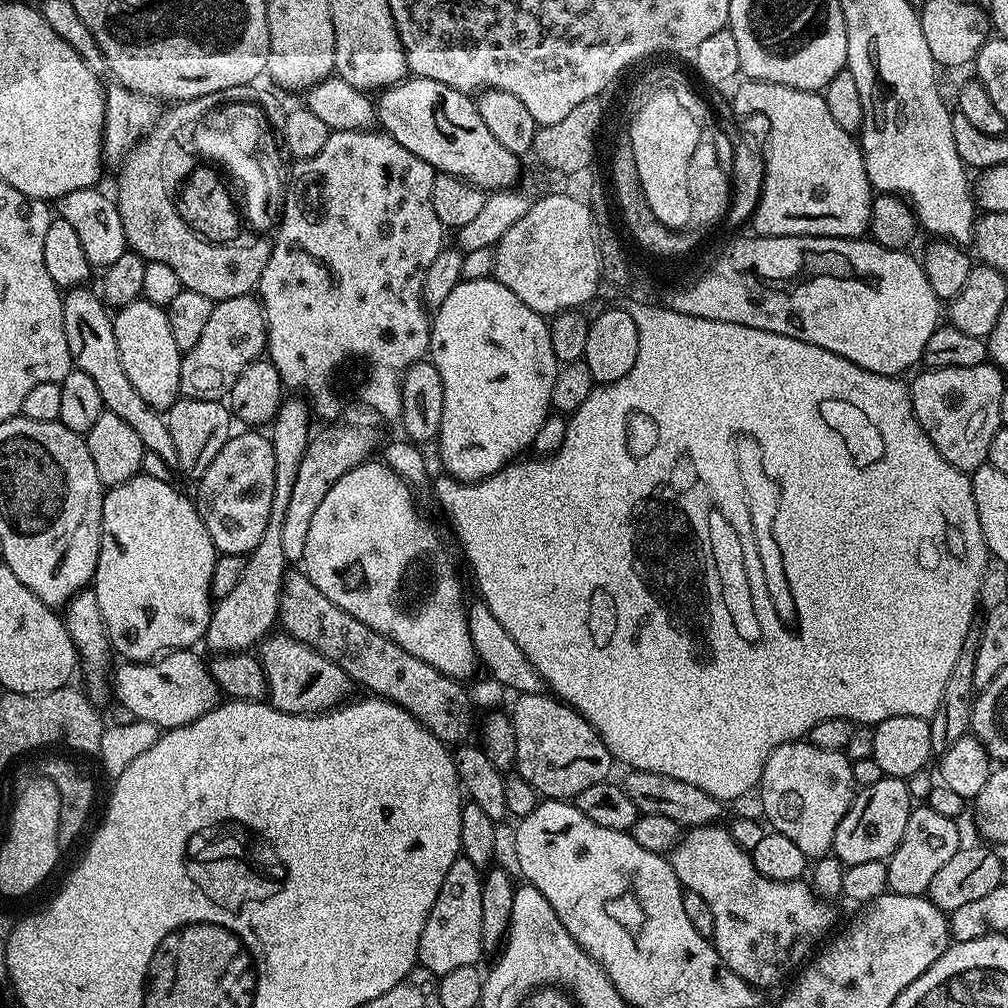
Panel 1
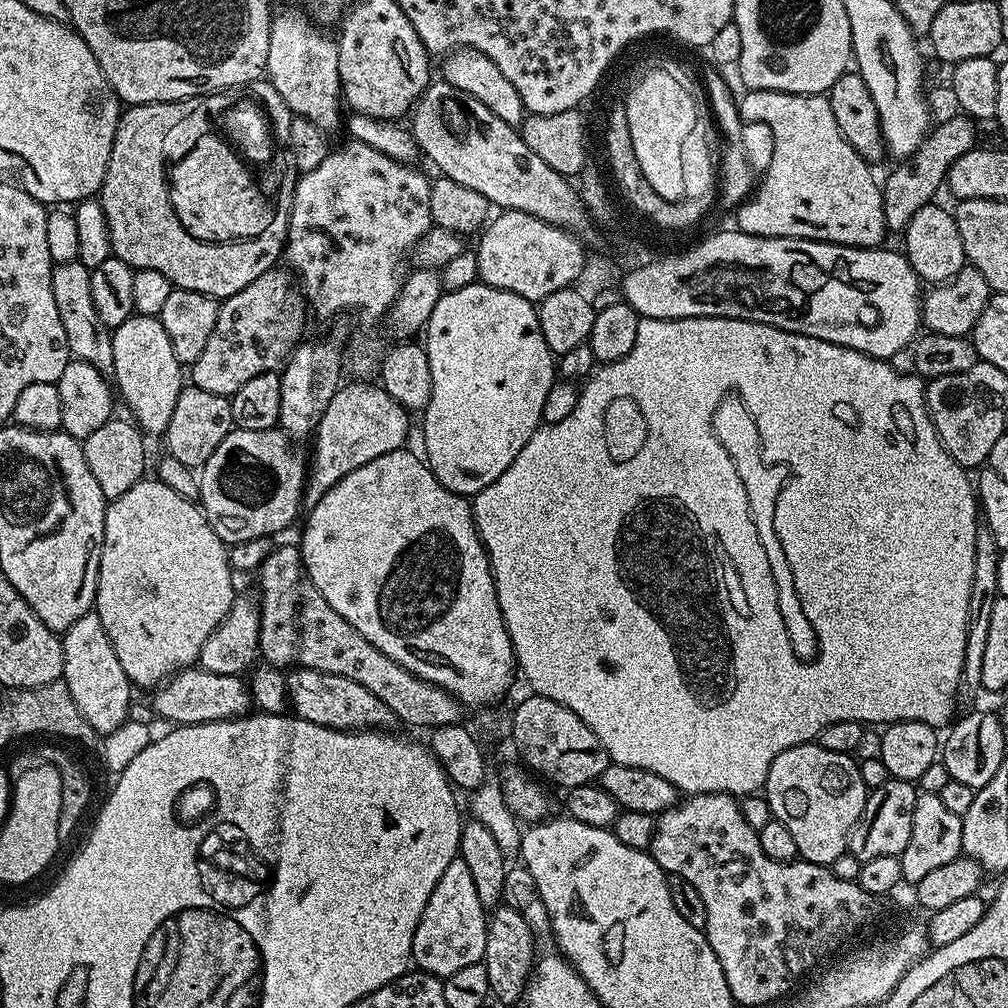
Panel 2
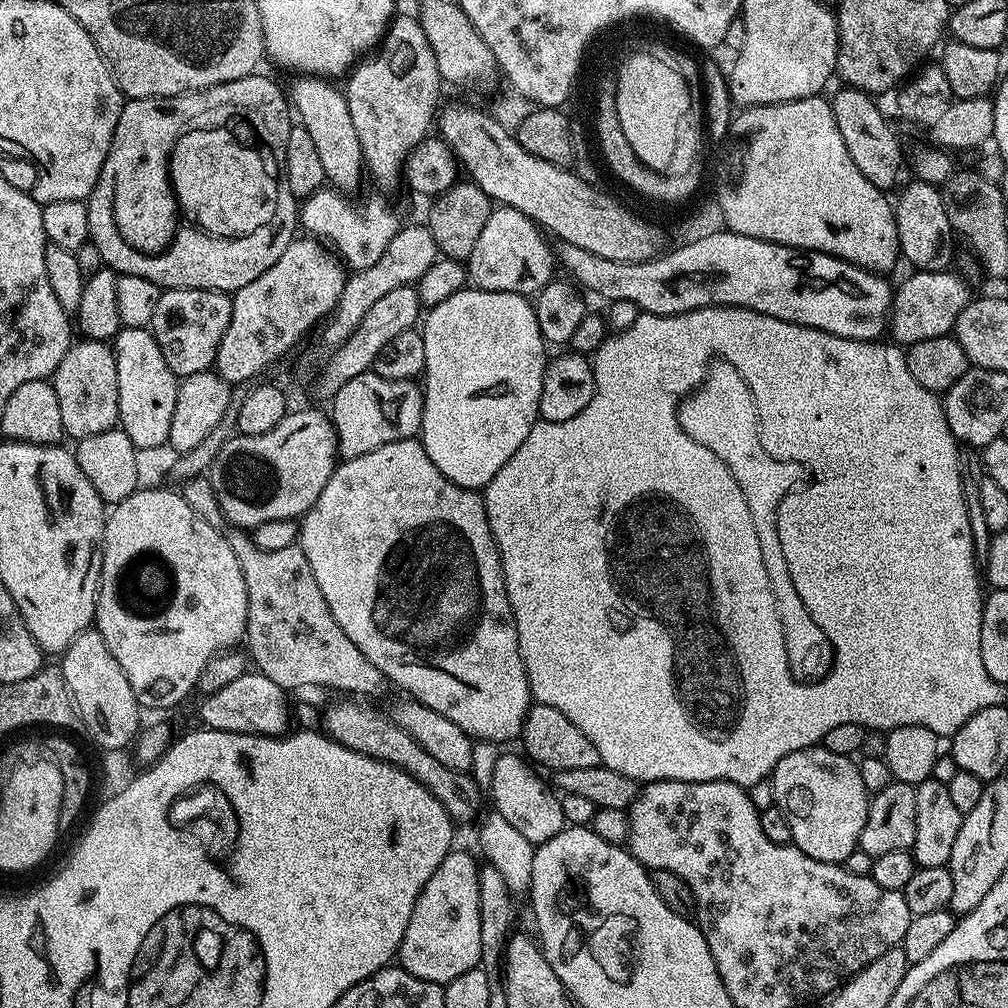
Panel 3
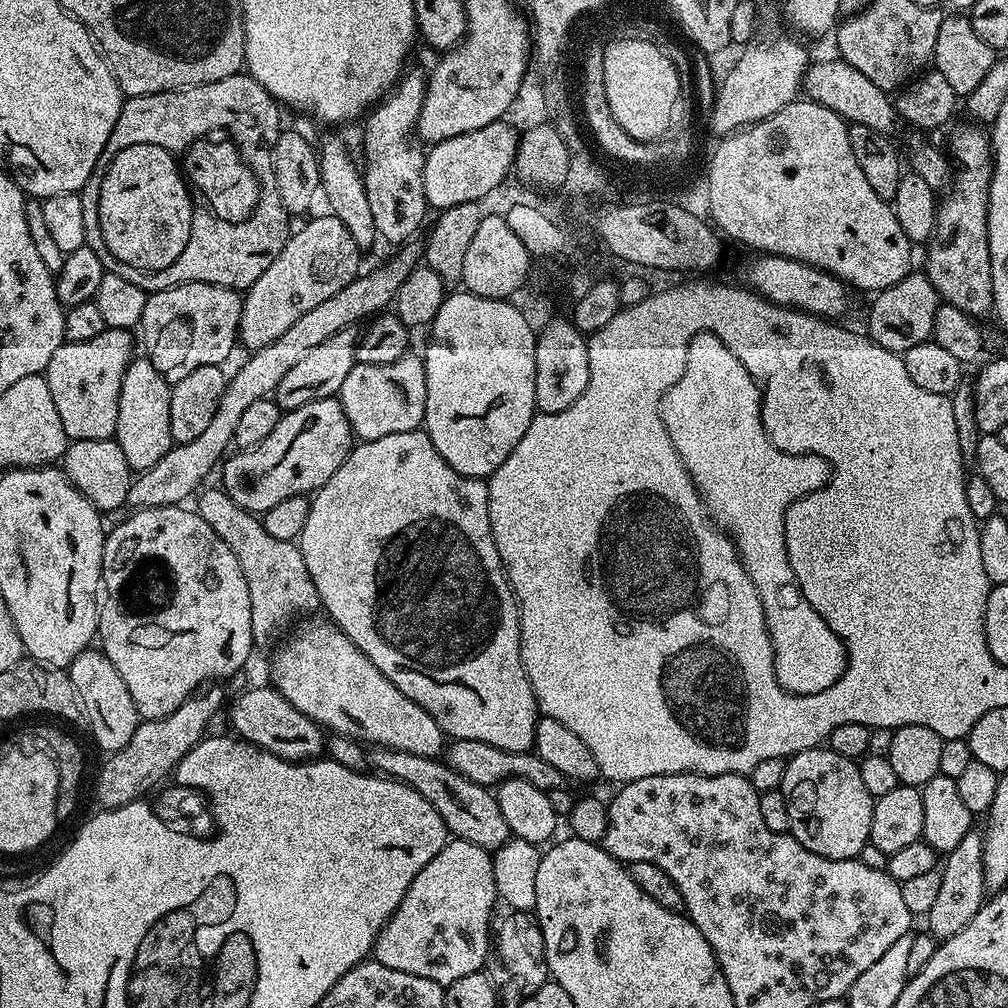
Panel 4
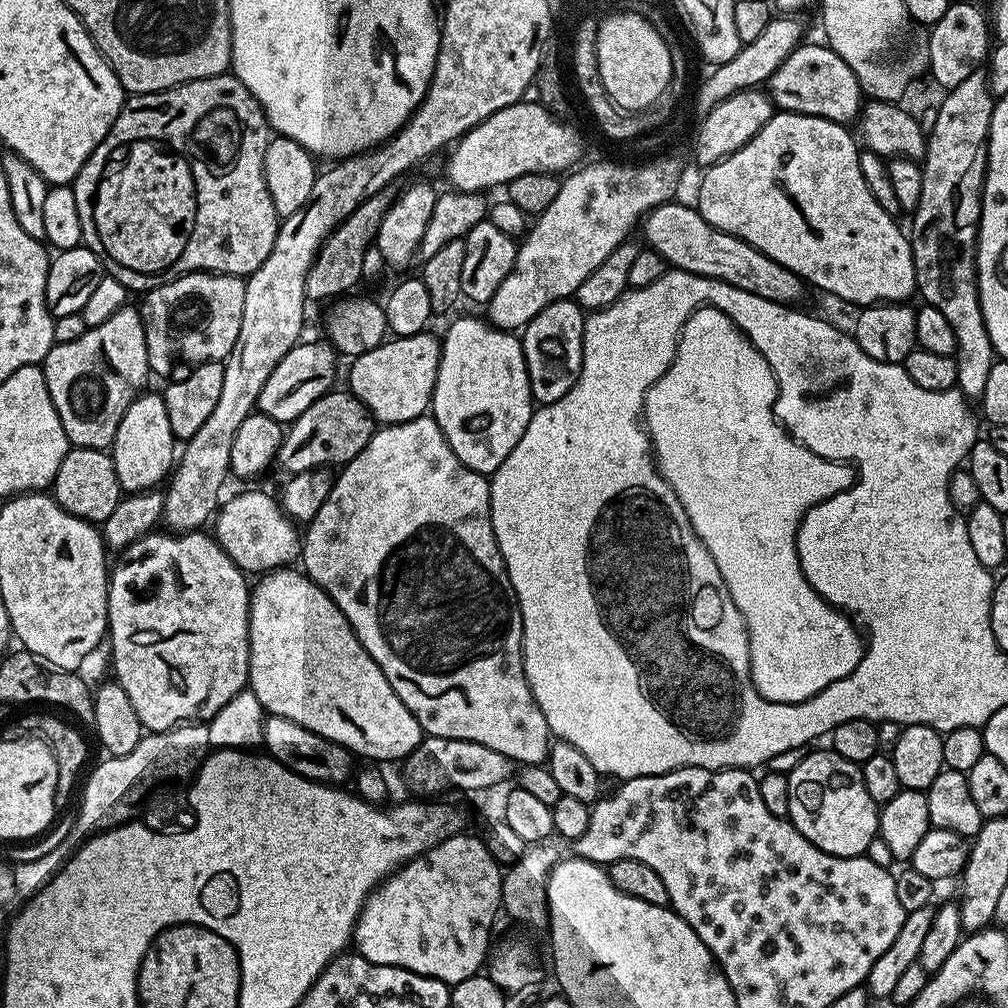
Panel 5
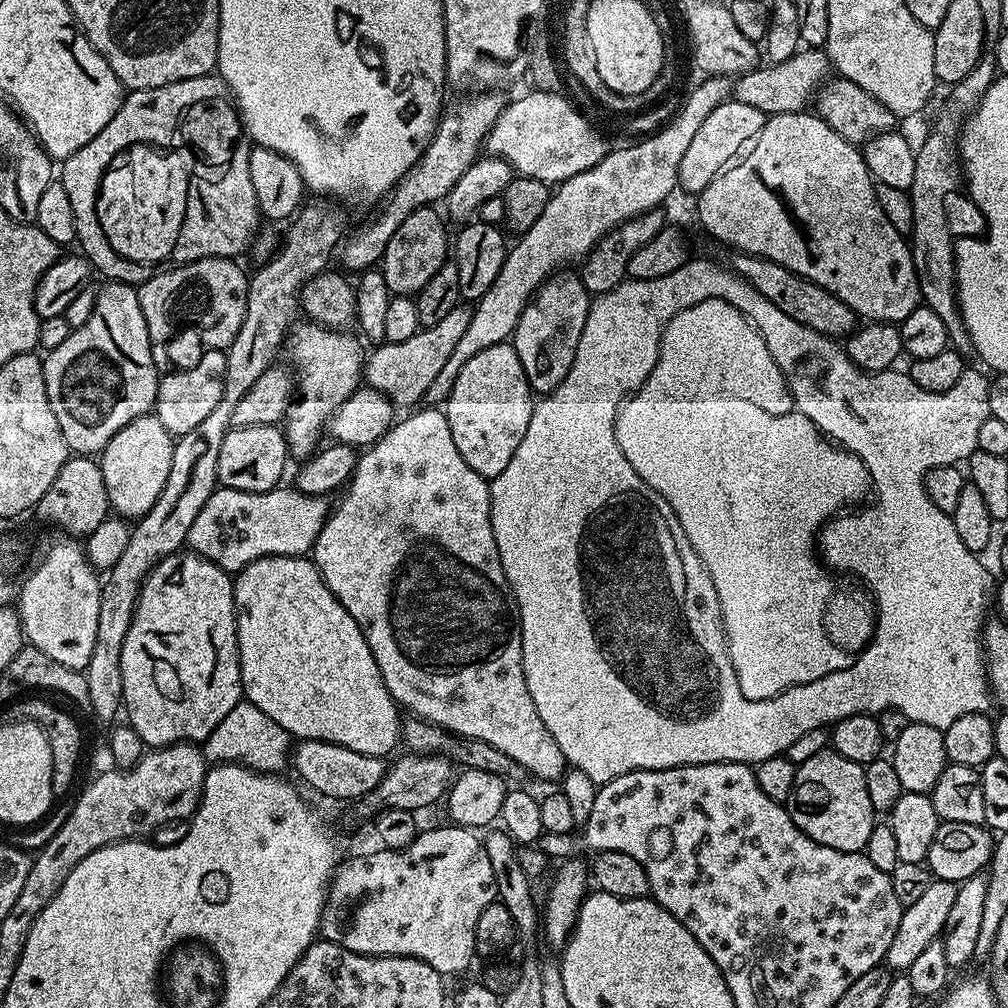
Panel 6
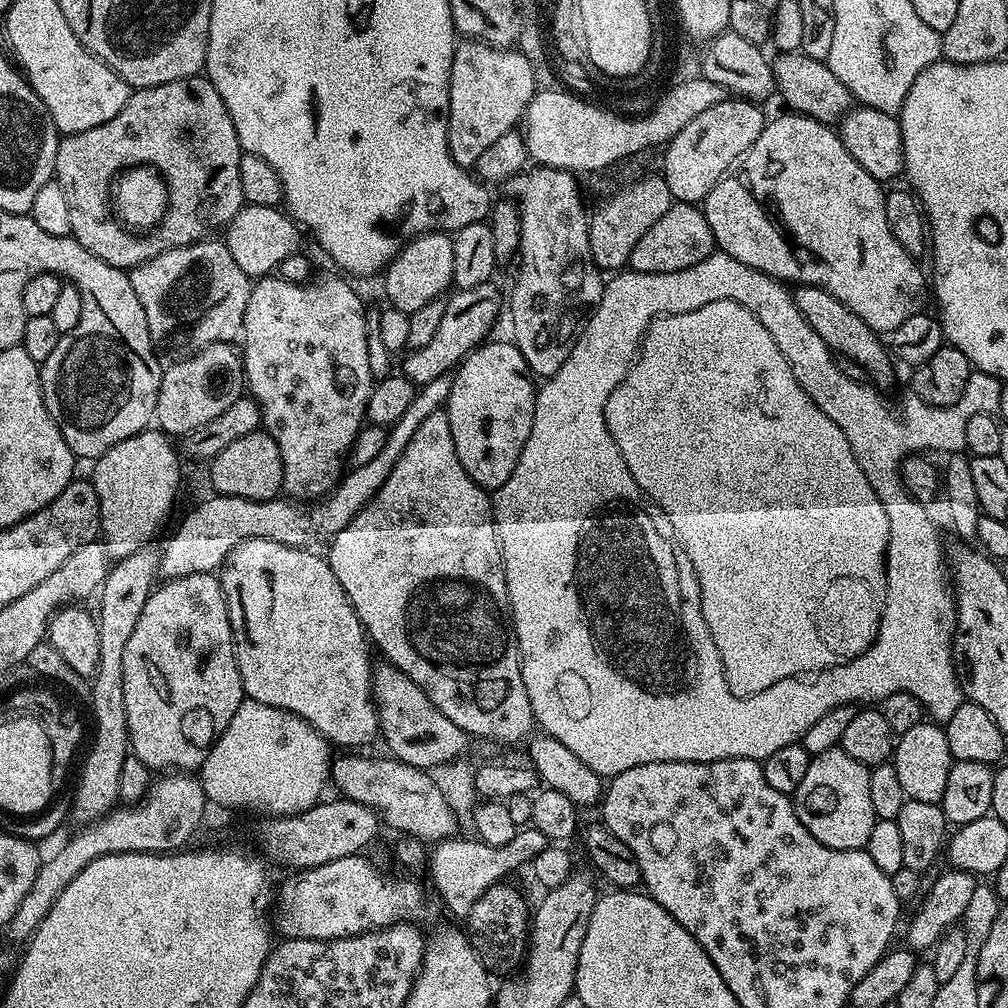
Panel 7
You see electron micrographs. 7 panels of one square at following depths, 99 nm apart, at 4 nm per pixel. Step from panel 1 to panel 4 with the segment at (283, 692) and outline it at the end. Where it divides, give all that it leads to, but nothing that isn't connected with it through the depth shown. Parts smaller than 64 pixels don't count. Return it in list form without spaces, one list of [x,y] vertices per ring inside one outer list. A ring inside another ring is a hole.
[[[379,746],[373,747],[367,755],[369,765],[377,773],[401,780],[406,786],[418,790],[418,794],[422,794],[422,798],[426,798],[426,802],[438,810],[442,822],[455,839],[474,842],[474,846],[482,846],[489,854],[495,853],[510,839],[506,819],[502,816],[492,788],[484,788],[478,782],[470,782],[470,778],[462,778],[462,774],[458,774],[446,762],[431,756],[406,754],[402,750]]]

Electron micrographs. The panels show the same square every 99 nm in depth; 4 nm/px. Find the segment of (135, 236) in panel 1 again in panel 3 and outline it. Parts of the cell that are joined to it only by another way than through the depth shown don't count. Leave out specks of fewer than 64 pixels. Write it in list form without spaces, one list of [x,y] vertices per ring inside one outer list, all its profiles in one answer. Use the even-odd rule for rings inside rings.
[[[253,74],[247,76],[246,78],[238,78],[234,82],[216,84],[213,86],[213,88],[202,89],[201,92],[184,92],[181,94],[181,96],[151,96],[150,98],[142,98],[141,100],[129,99],[127,103],[125,103],[122,114],[118,118],[118,126],[112,135],[110,150],[104,159],[102,174],[98,174],[98,182],[94,186],[94,190],[89,194],[86,201],[88,206],[88,234],[90,237],[90,242],[94,246],[98,246],[98,254],[100,255],[101,261],[103,261],[107,267],[111,268],[113,272],[122,276],[125,276],[126,274],[138,274],[138,278],[150,278],[150,282],[154,282],[161,290],[167,290],[169,288],[201,288],[202,290],[214,290],[215,292],[227,292],[229,294],[235,294],[235,292],[238,291],[238,289],[240,289],[242,286],[246,286],[250,282],[254,282],[254,278],[258,278],[258,274],[266,274],[266,270],[270,270],[270,266],[274,266],[274,262],[278,262],[278,258],[282,258],[282,250],[286,250],[286,246],[290,246],[290,242],[292,240],[260,240],[260,242],[254,242],[254,244],[250,242],[250,244],[248,244],[248,250],[254,254],[254,258],[228,258],[228,256],[226,256],[226,252],[232,252],[230,248],[234,248],[234,246],[242,248],[244,244],[240,244],[240,242],[238,242],[238,244],[232,244],[232,234],[230,234],[230,232],[214,232],[214,230],[212,230],[212,242],[214,242],[214,246],[206,246],[206,250],[220,250],[220,252],[192,252],[192,228],[190,228],[190,226],[188,226],[188,222],[186,222],[186,226],[184,226],[184,234],[182,234],[182,236],[176,240],[176,244],[174,244],[174,246],[172,246],[172,250],[168,252],[168,258],[148,260],[148,258],[142,258],[142,256],[136,256],[134,252],[128,252],[128,250],[122,246],[122,242],[120,242],[120,238],[118,238],[118,234],[116,234],[116,230],[114,230],[114,226],[112,226],[112,220],[110,220],[110,194],[112,194],[112,168],[114,168],[114,164],[120,164],[120,162],[124,162],[124,160],[142,158],[142,156],[162,156],[162,154],[164,154],[164,160],[166,160],[166,164],[170,164],[170,178],[172,178],[172,176],[174,176],[174,156],[176,156],[176,148],[178,148],[180,128],[182,128],[182,126],[184,126],[184,124],[186,124],[186,122],[192,118],[192,106],[202,106],[202,104],[222,104],[222,102],[234,102],[234,104],[238,104],[238,106],[248,106],[248,108],[250,108],[250,118],[252,118],[254,122],[266,122],[266,134],[272,138],[272,146],[274,146],[274,148],[282,148],[282,144],[286,144],[286,138],[290,138],[290,130],[292,129],[294,123],[294,116],[290,111],[290,100],[286,95],[285,89],[283,92],[283,90],[280,89],[270,77],[260,75],[261,74]]]

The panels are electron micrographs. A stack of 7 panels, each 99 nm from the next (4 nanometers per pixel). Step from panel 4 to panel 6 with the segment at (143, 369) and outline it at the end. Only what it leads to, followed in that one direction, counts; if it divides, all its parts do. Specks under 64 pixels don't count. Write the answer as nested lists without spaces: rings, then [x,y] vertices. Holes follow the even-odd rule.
[[[155,414],[139,416],[122,426],[98,456],[111,511],[121,518],[139,518],[147,514],[150,506],[158,502],[162,486],[166,486],[173,458],[174,437],[162,422],[158,422]]]

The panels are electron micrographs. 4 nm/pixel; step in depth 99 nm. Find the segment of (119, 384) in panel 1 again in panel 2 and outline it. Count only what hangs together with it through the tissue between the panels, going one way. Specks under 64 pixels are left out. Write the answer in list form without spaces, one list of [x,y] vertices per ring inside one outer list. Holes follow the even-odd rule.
[[[77,259],[55,265],[52,269],[54,301],[66,330],[71,355],[82,362],[90,362],[90,366],[108,374],[114,366],[112,332],[104,325],[102,318],[98,318],[98,310],[94,310],[94,297],[90,295],[91,273],[92,269]]]

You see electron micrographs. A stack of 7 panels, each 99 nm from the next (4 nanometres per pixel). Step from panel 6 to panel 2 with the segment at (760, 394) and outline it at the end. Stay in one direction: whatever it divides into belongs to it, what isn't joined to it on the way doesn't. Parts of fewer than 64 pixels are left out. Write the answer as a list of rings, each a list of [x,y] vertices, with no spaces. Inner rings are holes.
[[[729,394],[720,401],[712,419],[712,429],[718,442],[722,442],[722,446],[730,454],[730,458],[742,478],[742,486],[746,490],[752,521],[758,530],[758,538],[766,550],[768,575],[774,585],[774,604],[780,617],[784,619],[784,629],[790,638],[790,646],[799,660],[805,662],[815,660],[818,650],[818,634],[814,634],[814,626],[810,626],[810,618],[806,618],[806,610],[802,610],[802,602],[798,598],[798,590],[794,586],[794,574],[790,574],[790,562],[786,562],[786,550],[782,550],[782,542],[778,542],[776,533],[776,503],[786,479],[785,469],[766,459],[765,453],[762,451],[758,426],[743,400],[735,395]]]

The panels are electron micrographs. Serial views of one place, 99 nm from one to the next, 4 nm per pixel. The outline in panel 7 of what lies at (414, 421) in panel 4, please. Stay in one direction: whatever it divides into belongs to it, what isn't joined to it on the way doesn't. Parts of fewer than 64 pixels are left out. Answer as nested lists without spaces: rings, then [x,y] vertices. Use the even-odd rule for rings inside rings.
[[[489,282],[453,291],[447,297],[442,322],[438,325],[434,338],[430,338],[426,346],[411,349],[403,357],[403,375],[417,386],[429,384],[434,382],[434,378],[449,375],[461,360],[485,343],[489,339],[488,331],[495,326],[496,319],[500,316],[500,292],[494,285],[495,283]]]

